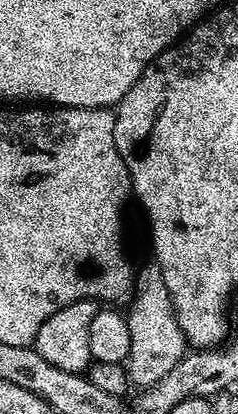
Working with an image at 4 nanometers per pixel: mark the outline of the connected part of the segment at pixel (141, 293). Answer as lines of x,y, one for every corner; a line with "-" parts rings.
150,264
136,271
135,289
132,291
131,299
133,303
127,309
127,317
129,320
129,331
131,332
131,352
127,359
127,369
129,381
134,387
148,388
156,386
159,380
163,380
177,367
181,359
187,353
187,343
185,341
185,333
177,319
175,312
175,304
171,300
171,292
167,290
167,284
163,278
161,267
156,264

